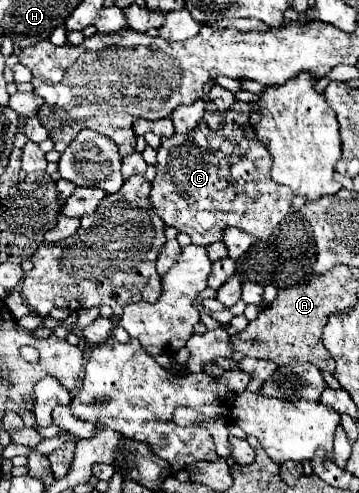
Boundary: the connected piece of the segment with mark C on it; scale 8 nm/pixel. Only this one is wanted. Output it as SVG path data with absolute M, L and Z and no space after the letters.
M237 102L229 112L219 112L213 104L209 104L195 130L187 132L187 136L173 134L171 138L161 140L157 150L157 176L153 180L149 200L167 226L187 234L195 244L209 246L223 240L223 232L231 226L237 226L257 238L269 238L277 224L291 212L293 192L271 180L271 154L263 144L259 144L259 138L251 128L251 107L251 102Z

